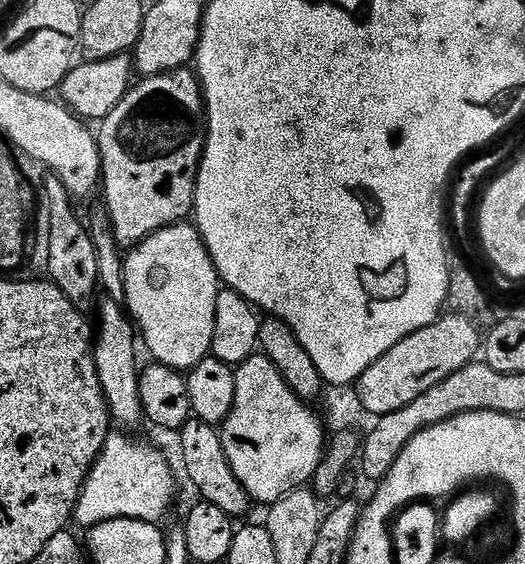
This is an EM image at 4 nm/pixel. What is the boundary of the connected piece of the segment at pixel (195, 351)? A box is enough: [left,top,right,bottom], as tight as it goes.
[124,224,221,372]

